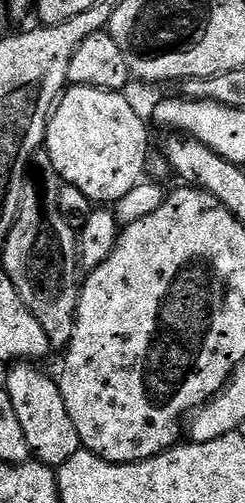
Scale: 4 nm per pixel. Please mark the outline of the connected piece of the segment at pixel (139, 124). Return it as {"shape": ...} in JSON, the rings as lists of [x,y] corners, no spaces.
{"shape":[[[75,87],[63,91],[62,98],[51,116],[49,129],[46,131],[45,154],[58,178],[67,187],[80,189],[94,205],[113,205],[130,192],[136,184],[143,182],[147,174],[146,161],[152,154],[150,131],[138,111],[126,100],[125,94],[117,91],[101,91],[95,87]]]}

